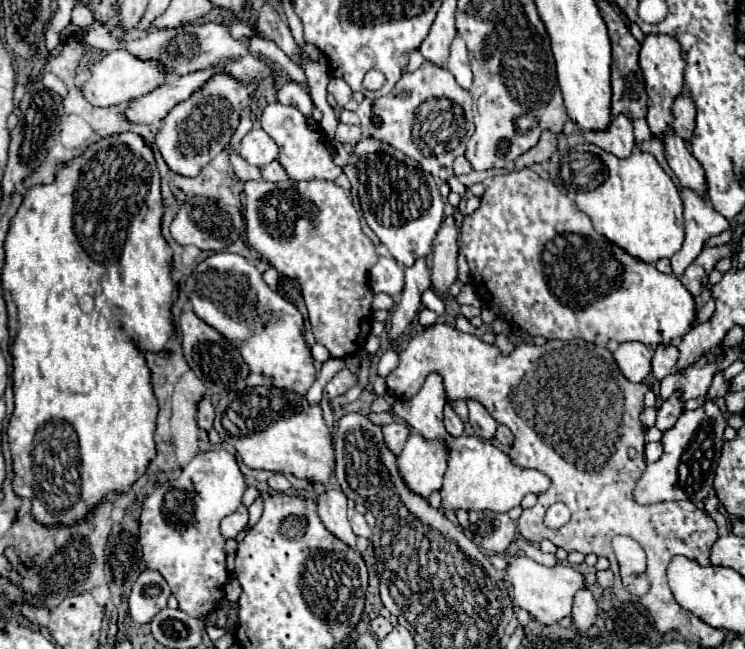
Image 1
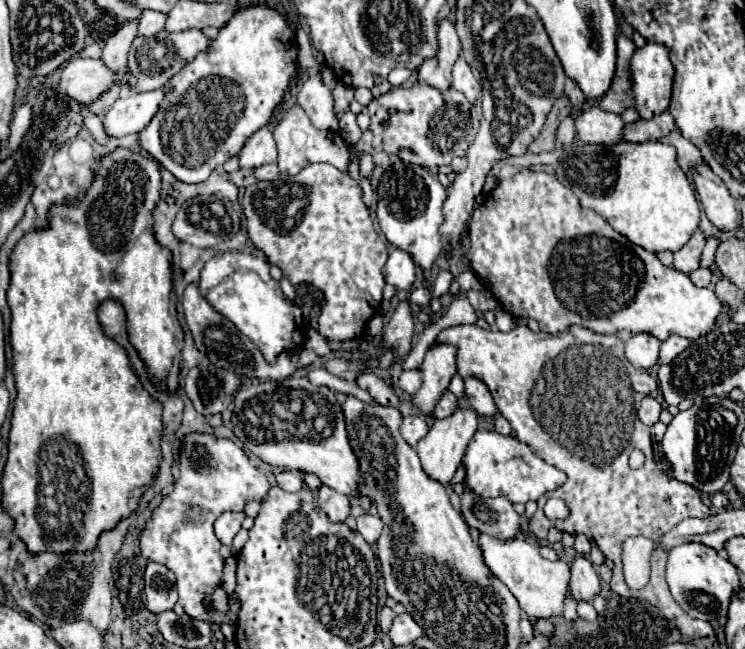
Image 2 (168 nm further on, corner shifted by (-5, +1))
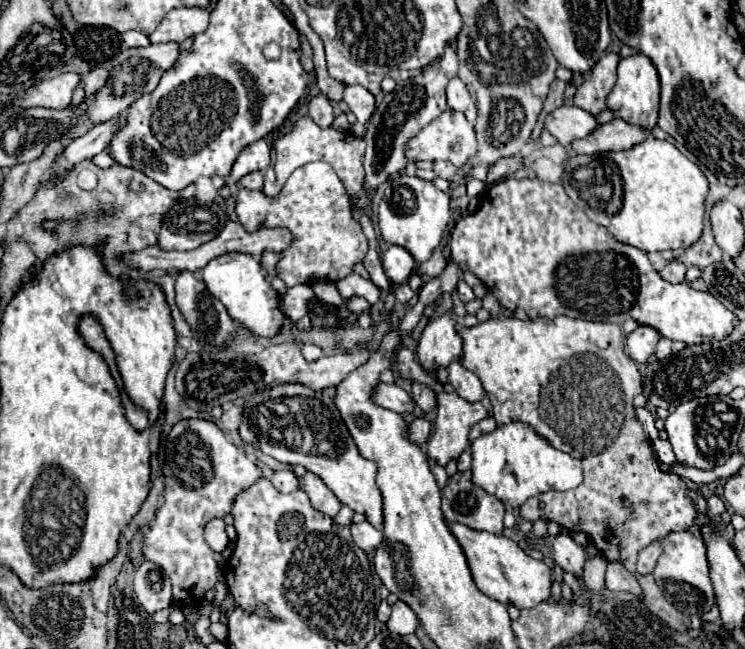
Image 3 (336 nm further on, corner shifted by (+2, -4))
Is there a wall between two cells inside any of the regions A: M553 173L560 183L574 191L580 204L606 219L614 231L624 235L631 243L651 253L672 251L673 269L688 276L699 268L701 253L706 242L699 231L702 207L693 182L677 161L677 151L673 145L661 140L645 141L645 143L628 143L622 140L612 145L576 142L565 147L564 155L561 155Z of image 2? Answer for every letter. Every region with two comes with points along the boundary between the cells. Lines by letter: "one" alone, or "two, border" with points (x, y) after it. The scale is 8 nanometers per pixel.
A: two, border (698, 230), (686, 242), (673, 252)

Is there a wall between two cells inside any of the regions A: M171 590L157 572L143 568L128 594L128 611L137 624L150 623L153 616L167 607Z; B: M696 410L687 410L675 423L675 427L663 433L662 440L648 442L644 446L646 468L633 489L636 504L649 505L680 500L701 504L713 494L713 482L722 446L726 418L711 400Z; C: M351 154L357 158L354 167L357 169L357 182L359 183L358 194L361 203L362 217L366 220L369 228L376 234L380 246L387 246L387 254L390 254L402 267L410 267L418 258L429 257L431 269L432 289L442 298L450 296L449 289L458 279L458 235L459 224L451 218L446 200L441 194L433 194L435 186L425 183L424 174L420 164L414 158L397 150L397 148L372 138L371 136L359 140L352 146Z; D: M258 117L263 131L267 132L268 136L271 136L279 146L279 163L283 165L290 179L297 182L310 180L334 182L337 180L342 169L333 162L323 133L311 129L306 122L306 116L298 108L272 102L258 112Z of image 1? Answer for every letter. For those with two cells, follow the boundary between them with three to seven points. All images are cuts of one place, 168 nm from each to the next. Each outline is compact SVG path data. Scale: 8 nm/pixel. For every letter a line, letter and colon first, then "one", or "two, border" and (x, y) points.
A: one
B: two, border (660, 440), (662, 453), (656, 460), (646, 462)
C: two, border (447, 213), (432, 242), (430, 256)
D: one

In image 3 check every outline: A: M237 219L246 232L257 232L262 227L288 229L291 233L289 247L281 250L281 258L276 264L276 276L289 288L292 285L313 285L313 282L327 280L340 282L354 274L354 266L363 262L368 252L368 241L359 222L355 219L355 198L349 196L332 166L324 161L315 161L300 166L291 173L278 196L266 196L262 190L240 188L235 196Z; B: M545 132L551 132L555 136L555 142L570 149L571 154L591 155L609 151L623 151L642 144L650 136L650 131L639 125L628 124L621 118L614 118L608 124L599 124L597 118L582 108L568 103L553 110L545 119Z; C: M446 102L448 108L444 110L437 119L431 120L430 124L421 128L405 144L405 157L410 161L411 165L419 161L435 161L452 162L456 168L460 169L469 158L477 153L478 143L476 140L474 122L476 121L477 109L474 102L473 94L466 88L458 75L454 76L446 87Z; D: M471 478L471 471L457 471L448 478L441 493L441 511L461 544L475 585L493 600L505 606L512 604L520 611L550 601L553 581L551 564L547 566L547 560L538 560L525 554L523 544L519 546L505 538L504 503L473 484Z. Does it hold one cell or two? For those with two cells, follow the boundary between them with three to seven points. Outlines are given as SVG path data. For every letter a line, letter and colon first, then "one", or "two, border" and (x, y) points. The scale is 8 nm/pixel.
A: one
B: two, border (601, 125), (580, 139), (576, 139), (569, 147)
C: two, border (448, 107), (458, 110), (473, 125)
D: two, border (450, 523), (456, 521), (468, 525), (476, 531), (504, 534)

